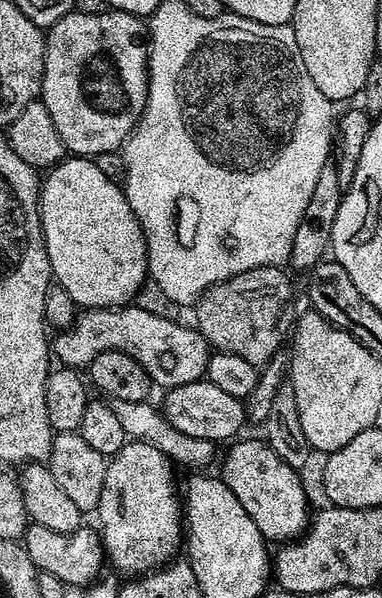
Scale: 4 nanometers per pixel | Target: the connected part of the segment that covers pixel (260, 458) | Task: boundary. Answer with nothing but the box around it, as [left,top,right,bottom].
[220,438,312,542]

